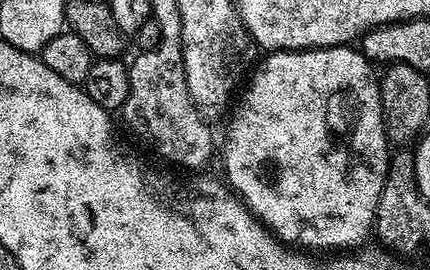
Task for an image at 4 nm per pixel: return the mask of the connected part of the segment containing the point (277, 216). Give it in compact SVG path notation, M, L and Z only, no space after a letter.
M349 45L333 48L306 50L276 50L266 54L256 69L236 111L227 125L227 138L222 138L223 165L227 168L226 180L230 188L241 198L244 205L255 214L275 237L287 247L295 247L298 241L307 241L307 251L333 249L343 251L343 241L365 242L375 228L375 212L379 206L379 196L385 187L389 142L383 125L383 108L380 103L380 89L374 66L367 60L362 50Z

